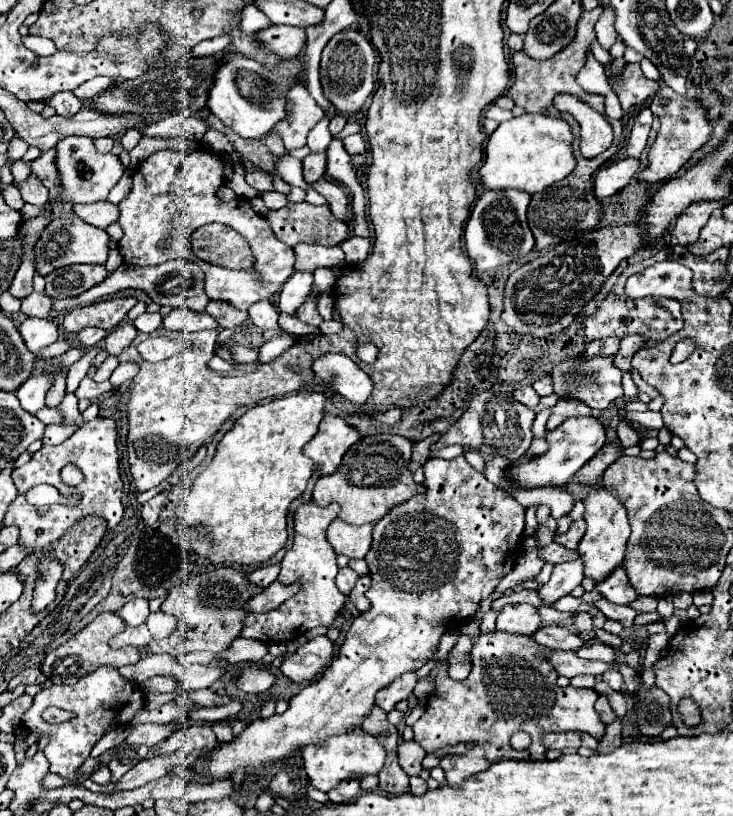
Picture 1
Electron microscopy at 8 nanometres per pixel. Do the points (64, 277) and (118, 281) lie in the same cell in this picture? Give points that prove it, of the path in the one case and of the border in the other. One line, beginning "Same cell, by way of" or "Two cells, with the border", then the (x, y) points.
Two cells, with the border (54, 301), (56, 299), (76, 298), (83, 294), (83, 292), (93, 288), (93, 286), (102, 284), (103, 280), (110, 276), (110, 274)

